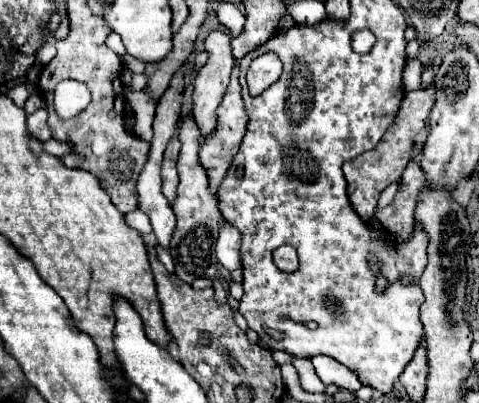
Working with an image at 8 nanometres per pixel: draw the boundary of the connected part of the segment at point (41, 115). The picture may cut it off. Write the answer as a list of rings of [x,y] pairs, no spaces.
[[[39,108],[31,116],[27,116],[27,128],[29,128],[29,134],[39,138],[41,142],[47,142],[49,138],[53,138],[51,130],[47,126],[47,110],[45,108]]]

